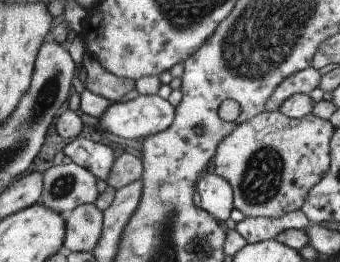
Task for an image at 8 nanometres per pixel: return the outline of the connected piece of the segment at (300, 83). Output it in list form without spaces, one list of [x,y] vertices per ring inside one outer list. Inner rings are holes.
[[[310,66],[287,76],[270,94],[270,98],[264,104],[264,111],[276,111],[284,102],[284,99],[296,93],[306,93],[314,90],[320,82],[318,70]]]

